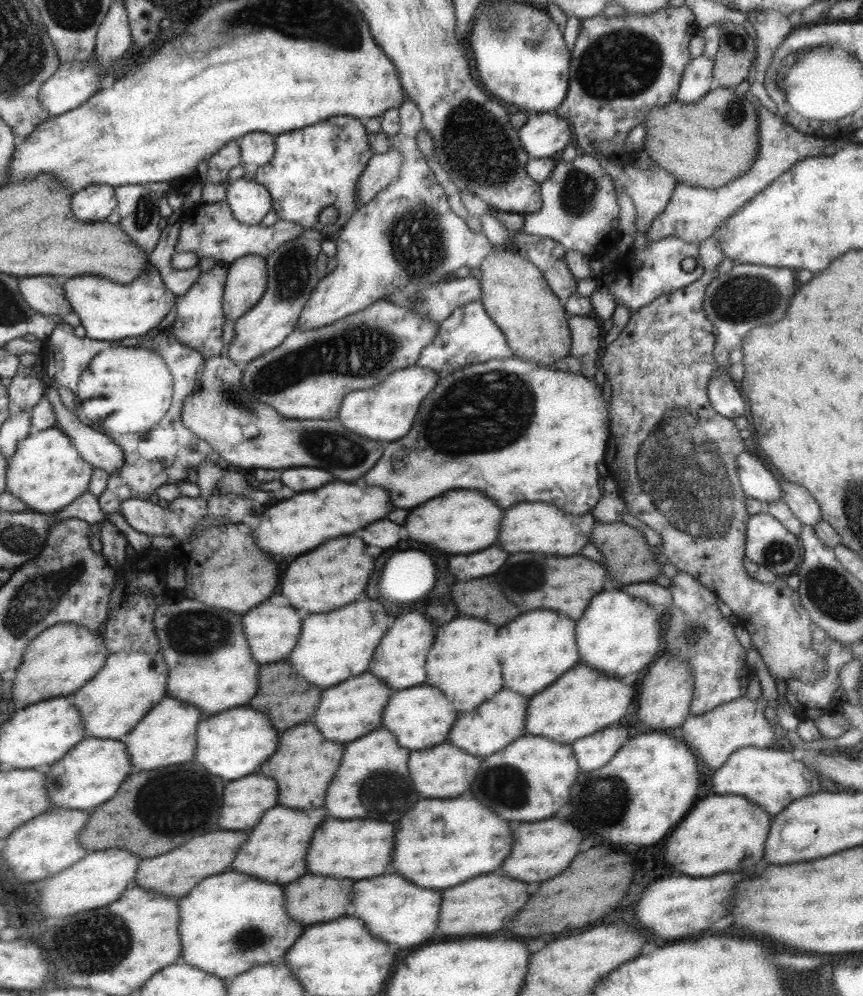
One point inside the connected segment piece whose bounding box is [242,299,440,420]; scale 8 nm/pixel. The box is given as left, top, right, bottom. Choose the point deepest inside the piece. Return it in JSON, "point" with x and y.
{"point":[306,377]}

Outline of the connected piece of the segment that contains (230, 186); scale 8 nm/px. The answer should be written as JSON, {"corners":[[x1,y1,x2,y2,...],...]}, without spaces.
{"corners":[[243,177,227,182,225,202,234,217,248,226,260,224,272,210,272,197,266,186]]}

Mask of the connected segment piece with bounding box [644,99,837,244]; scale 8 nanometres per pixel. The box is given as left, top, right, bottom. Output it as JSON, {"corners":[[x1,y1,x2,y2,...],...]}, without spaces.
{"corners":[[753,99,756,104,756,113,758,113,758,129,760,129,760,142,755,163,750,166,750,170,746,170,744,174,738,174,736,178,732,178,730,182,726,182,724,186,714,188,702,188,702,186,692,186,692,184,686,184,686,182,676,182,674,186,674,192,672,192,672,198,666,205,666,208,662,213,652,221,650,228,644,233,647,239,651,242,654,240,662,240,666,236,674,236,674,238,682,238,686,242,692,242,700,244,707,238,712,237,712,234,716,234,724,224,726,220,736,214,740,208,743,208,744,204,749,200,752,200,756,194,762,192,770,183,774,182,782,173,786,172,794,163,798,160,802,160,808,157,815,157,824,154,824,148,831,144,836,144,837,140,833,138,816,138,816,135,803,134,795,130,792,125,784,122,782,117,770,112,760,101]]}

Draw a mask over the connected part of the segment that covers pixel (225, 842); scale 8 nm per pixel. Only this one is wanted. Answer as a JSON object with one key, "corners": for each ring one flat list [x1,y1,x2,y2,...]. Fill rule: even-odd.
{"corners":[[210,832,192,838,184,846,160,854,152,858,143,858,138,865,136,873,136,882,134,885,142,886,148,890,154,890,166,896,172,896,181,899,186,896,202,879,220,874,230,868,236,853,240,850,240,844,246,840,246,834,242,832]]}

